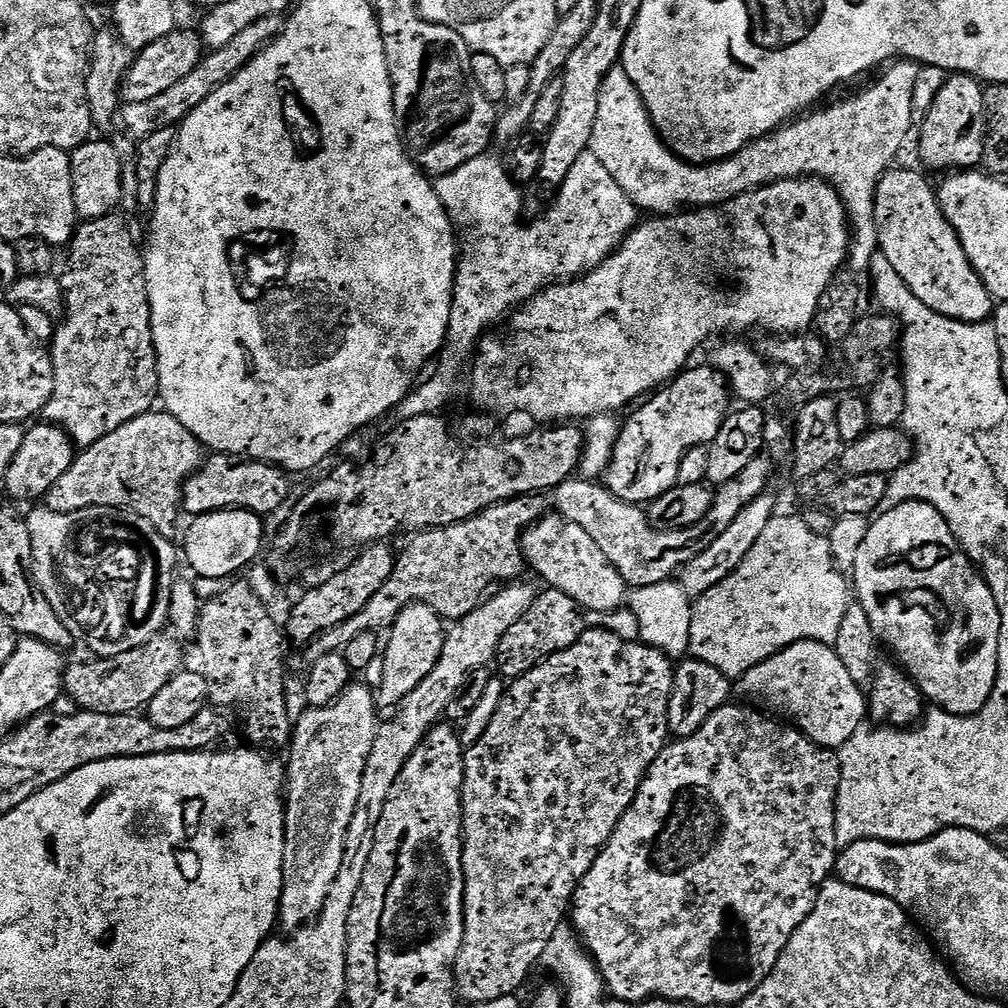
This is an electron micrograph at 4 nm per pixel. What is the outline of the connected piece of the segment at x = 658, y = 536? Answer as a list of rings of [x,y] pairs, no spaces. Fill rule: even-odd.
[[[744,469],[730,482],[717,487],[712,504],[700,523],[684,528],[679,534],[651,527],[647,513],[639,505],[622,502],[601,483],[586,478],[571,478],[551,490],[516,496],[513,501],[516,504],[528,504],[528,500],[544,500],[545,514],[555,512],[577,523],[606,554],[629,587],[642,588],[669,581],[680,568],[702,552],[705,544],[725,533],[738,514],[759,496],[757,492],[748,492],[748,470]]]

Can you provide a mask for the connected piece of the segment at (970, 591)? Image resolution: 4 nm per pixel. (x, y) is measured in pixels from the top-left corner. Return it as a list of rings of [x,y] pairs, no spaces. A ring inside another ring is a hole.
[[[911,500],[905,504],[894,506],[894,510],[880,512],[868,525],[868,533],[858,550],[858,558],[854,562],[850,573],[851,583],[854,585],[854,596],[870,620],[877,641],[884,644],[897,656],[899,667],[912,677],[925,701],[933,700],[937,709],[950,712],[954,716],[972,716],[990,698],[994,690],[994,682],[998,674],[998,642],[1000,641],[1000,611],[998,602],[990,590],[990,586],[984,581],[983,575],[978,571],[977,565],[969,560],[967,554],[960,549],[959,542],[954,538],[946,518],[934,506],[930,506],[921,500]]]

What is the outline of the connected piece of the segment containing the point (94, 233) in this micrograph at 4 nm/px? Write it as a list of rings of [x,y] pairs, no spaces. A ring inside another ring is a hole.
[[[120,214],[83,221],[72,237],[70,251],[72,253],[68,256],[68,269],[65,270],[64,276],[59,277],[60,285],[64,291],[64,315],[57,323],[56,332],[52,335],[50,345],[52,369],[54,370],[54,390],[50,394],[50,402],[46,402],[42,416],[47,423],[63,428],[64,432],[72,439],[73,445],[77,449],[83,450],[89,448],[94,442],[106,438],[106,434],[114,434],[114,430],[118,430],[118,426],[126,426],[126,422],[153,411],[155,404],[152,403],[157,403],[160,379],[156,369],[156,347],[152,341],[152,311],[144,277],[144,254],[141,245],[136,245],[136,240],[132,237],[127,222],[120,217]]]

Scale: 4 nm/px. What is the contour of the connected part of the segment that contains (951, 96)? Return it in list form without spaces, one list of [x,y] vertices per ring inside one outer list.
[[[952,74],[936,92],[924,121],[919,121],[920,160],[925,169],[933,168],[939,174],[957,170],[972,170],[984,158],[984,88],[974,76]]]

